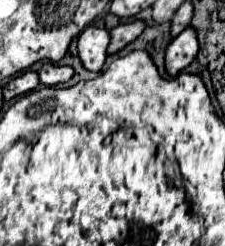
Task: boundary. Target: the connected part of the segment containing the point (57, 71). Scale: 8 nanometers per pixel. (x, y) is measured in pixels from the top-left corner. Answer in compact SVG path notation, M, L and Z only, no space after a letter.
M43 63L39 67L39 77L41 77L41 85L53 87L53 85L69 81L73 77L73 67L69 67L69 65L55 65L55 63Z

